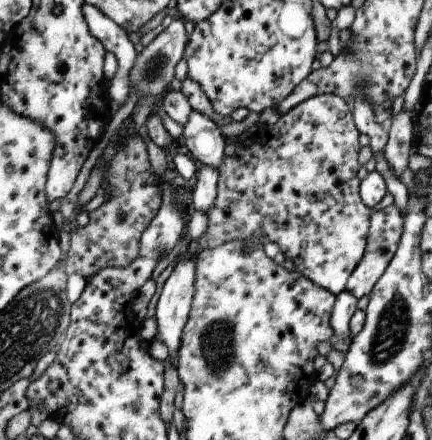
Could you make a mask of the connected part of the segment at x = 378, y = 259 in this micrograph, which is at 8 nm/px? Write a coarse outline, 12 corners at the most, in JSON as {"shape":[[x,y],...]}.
{"shape":[[395,203],[370,215],[361,262],[344,290],[369,296],[395,251],[404,216]]}

